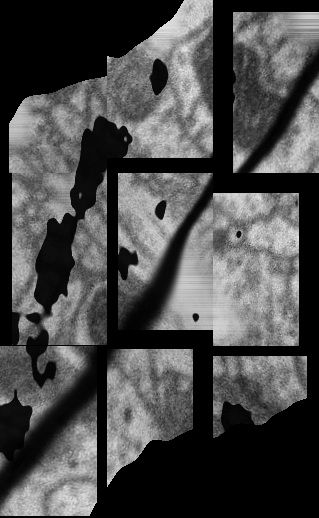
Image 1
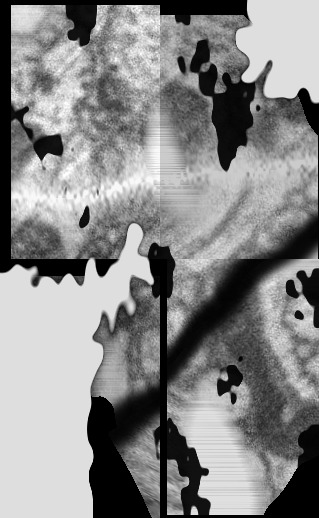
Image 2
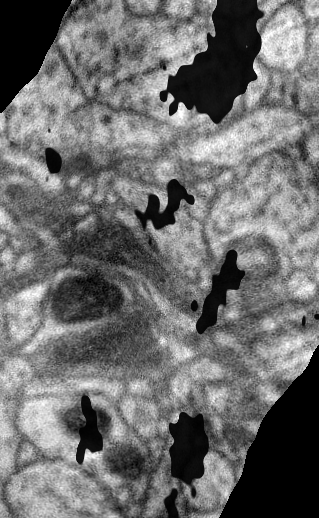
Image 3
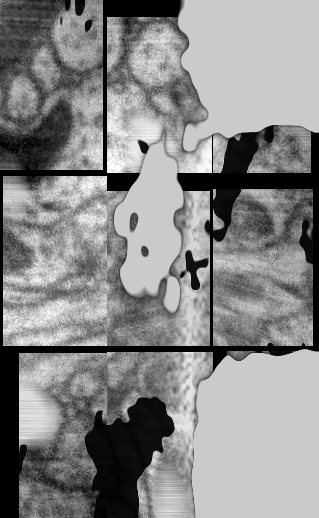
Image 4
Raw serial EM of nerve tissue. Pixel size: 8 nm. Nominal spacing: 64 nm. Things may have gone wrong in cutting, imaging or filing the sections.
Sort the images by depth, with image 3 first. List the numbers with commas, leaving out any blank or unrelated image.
3, 4, 1, 2

